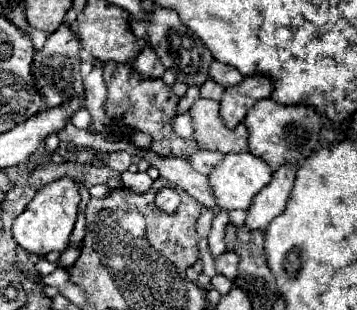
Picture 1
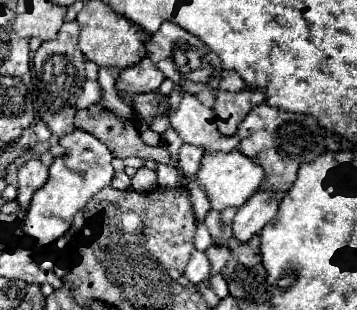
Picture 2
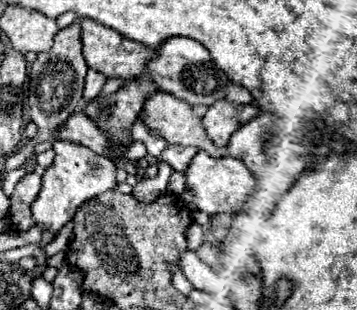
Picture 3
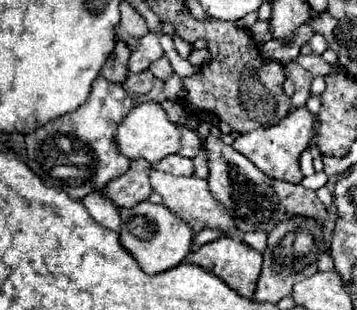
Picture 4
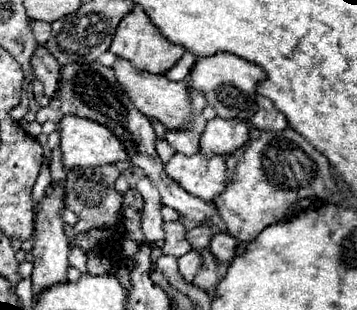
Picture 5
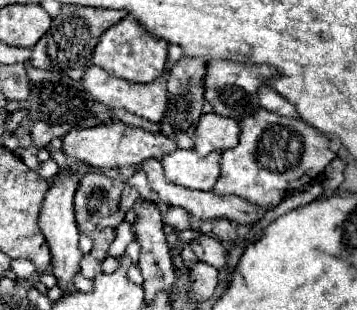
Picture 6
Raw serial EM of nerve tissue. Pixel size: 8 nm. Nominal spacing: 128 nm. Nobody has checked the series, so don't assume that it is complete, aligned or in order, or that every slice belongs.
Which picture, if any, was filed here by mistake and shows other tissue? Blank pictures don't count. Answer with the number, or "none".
none

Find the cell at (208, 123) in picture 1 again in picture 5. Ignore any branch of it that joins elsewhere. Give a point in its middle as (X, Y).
(168, 102)

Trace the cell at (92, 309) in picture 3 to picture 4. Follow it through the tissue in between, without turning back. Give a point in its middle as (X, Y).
(261, 31)

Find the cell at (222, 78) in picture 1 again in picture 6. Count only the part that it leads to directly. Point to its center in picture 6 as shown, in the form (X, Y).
(269, 100)

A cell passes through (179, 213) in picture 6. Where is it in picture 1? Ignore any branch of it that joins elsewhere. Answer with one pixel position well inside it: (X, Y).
(228, 264)

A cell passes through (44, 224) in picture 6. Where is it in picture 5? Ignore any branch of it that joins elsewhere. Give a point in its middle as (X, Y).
(52, 255)

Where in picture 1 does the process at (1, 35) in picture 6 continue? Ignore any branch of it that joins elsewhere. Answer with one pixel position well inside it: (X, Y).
(47, 2)

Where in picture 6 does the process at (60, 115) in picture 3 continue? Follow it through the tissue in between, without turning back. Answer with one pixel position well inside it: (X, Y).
(74, 35)

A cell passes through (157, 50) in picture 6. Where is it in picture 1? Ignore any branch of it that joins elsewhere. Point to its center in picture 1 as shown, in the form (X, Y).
(105, 31)

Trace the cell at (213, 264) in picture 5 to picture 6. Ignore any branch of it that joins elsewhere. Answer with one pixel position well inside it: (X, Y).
(210, 250)

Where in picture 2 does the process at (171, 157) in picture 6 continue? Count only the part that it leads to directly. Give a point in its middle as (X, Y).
(230, 179)

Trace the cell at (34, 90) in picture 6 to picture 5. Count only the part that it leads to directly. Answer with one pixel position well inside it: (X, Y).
(92, 91)

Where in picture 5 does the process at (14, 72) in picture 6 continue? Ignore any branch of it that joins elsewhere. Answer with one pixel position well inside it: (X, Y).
(45, 69)

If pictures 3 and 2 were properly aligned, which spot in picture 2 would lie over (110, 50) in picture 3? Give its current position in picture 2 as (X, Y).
(113, 44)

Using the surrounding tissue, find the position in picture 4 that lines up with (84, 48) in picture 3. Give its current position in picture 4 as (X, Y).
(263, 273)

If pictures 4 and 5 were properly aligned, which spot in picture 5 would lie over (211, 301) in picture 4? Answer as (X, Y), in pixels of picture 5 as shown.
(164, 6)

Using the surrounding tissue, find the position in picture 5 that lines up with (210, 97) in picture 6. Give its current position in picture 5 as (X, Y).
(220, 104)

